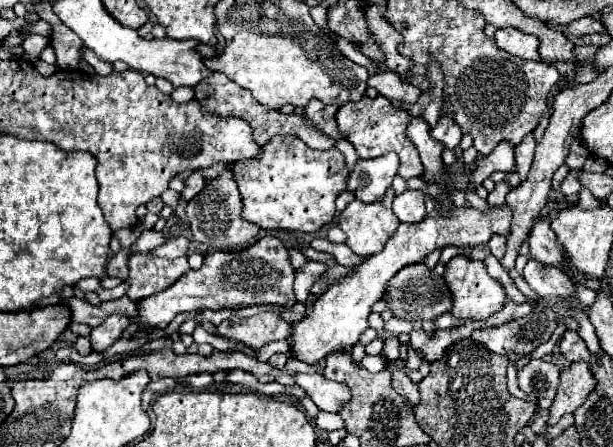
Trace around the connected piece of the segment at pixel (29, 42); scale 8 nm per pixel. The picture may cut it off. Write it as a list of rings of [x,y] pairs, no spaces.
[[[28,34],[28,36],[24,38],[24,42],[22,42],[22,48],[24,48],[24,52],[28,54],[30,60],[36,60],[46,46],[48,46],[48,38],[36,36],[36,34]]]

